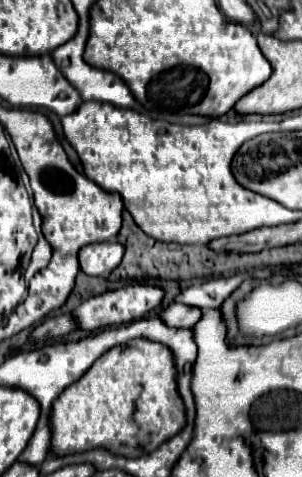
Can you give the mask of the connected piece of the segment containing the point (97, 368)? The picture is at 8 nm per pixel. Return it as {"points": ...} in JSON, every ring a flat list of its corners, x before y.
{"points":[[131,340,105,352,75,384,71,384,51,406,51,454,85,452,87,448,107,448,115,456,139,458,153,452,185,426,185,406,175,384,175,364,171,350,151,340]]}

